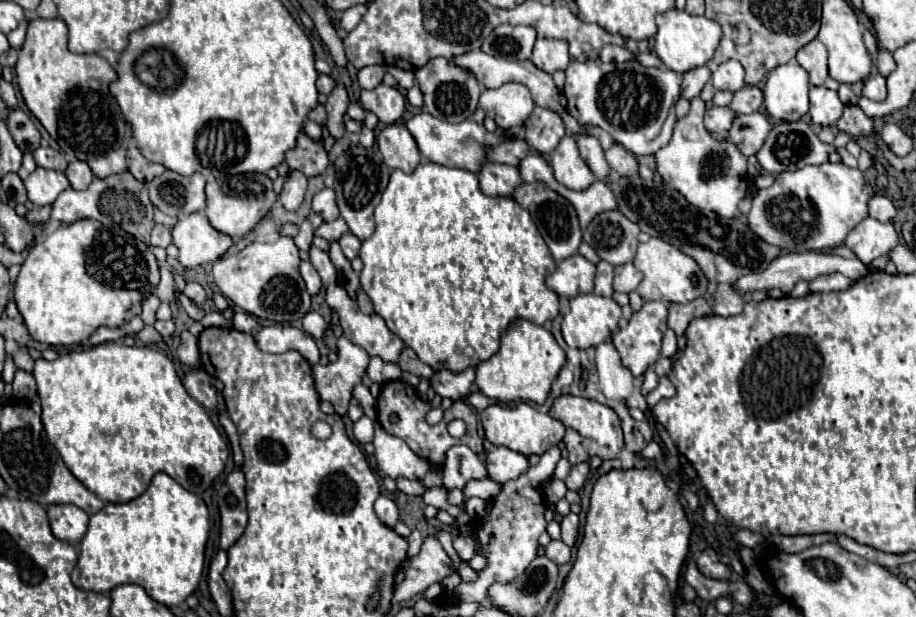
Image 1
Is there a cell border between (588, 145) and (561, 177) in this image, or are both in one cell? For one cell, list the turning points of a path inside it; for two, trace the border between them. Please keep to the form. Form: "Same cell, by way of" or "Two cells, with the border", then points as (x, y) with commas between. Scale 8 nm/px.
Two cells, with the border (572, 136), (576, 140), (580, 157), (592, 170), (597, 180)

